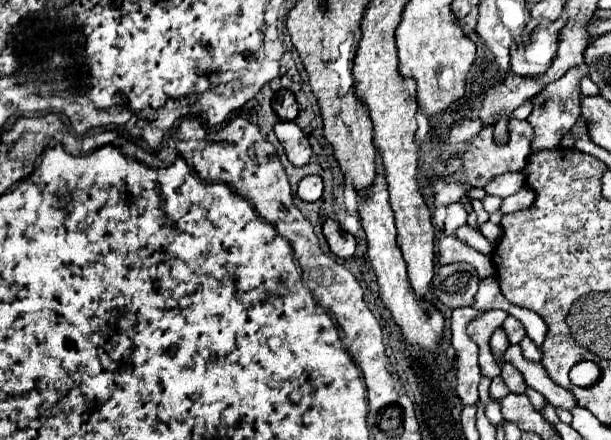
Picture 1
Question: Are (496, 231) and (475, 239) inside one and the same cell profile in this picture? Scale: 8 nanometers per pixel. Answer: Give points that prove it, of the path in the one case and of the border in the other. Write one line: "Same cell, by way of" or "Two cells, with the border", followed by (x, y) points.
Two cells, with the border (479, 227), (481, 233), (488, 239), (488, 242), (491, 242), (494, 246)

